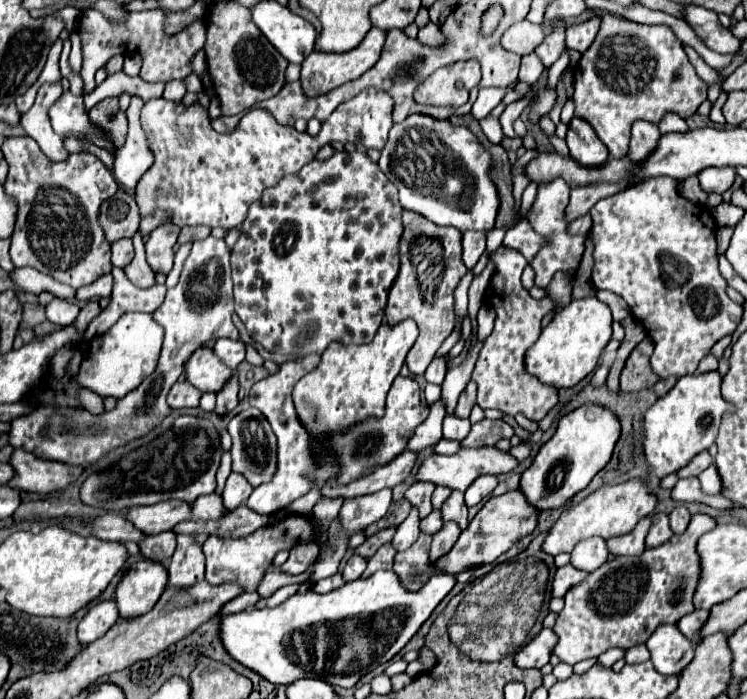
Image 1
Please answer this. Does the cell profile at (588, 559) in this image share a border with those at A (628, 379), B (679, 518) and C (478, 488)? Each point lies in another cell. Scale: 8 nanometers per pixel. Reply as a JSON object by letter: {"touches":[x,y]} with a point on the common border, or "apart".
{"A":"apart","B":"apart","C":"apart"}

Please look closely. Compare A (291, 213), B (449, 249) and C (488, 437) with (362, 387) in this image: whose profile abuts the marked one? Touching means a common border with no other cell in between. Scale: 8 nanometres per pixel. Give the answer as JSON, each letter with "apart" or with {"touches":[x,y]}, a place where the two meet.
{"A":{"touches":[352,343]},"B":{"touches":[417,331]},"C":"apart"}

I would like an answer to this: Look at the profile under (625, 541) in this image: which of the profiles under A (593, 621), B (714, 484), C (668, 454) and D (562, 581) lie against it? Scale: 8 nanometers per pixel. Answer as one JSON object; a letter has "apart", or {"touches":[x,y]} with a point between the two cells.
{"A":{"touches":[631,555]},"B":"apart","C":"apart","D":"apart"}

